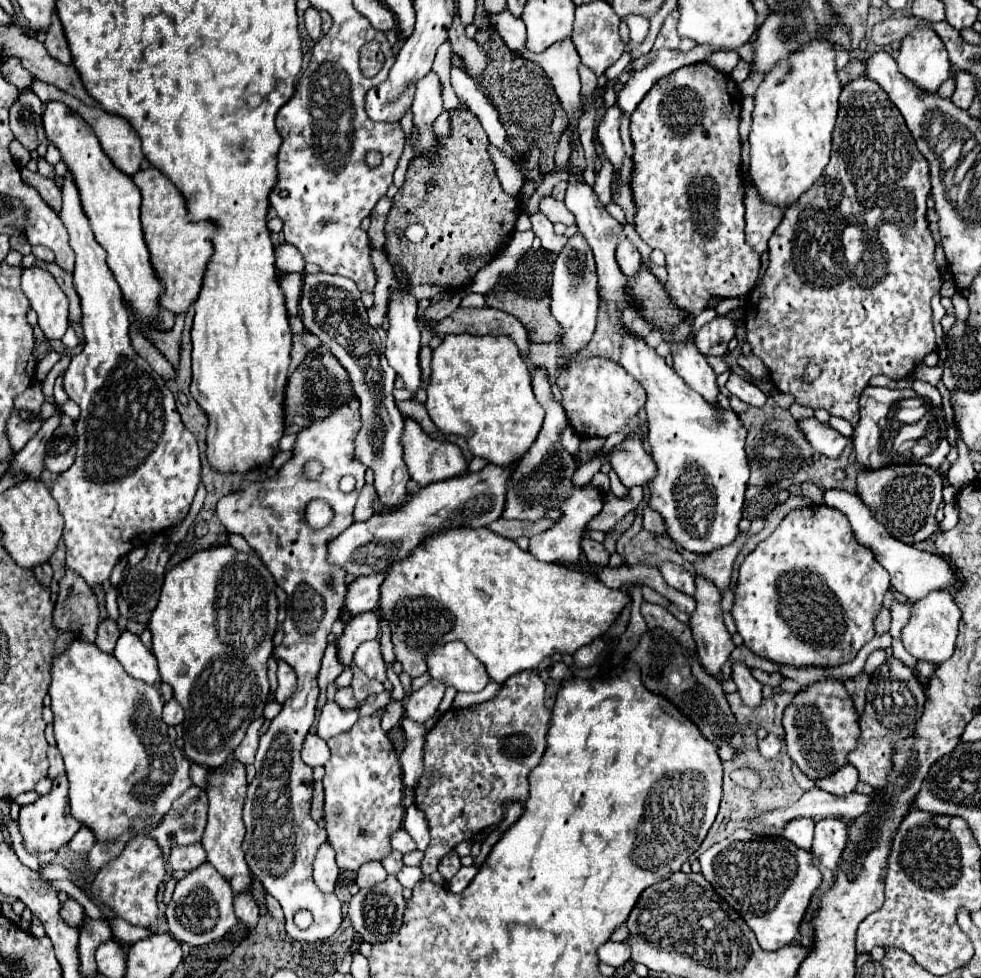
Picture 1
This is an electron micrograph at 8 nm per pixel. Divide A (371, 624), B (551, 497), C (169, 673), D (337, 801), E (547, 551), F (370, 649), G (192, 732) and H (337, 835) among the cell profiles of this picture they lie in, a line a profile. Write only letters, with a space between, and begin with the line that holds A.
A
B
C G
D H
E
F

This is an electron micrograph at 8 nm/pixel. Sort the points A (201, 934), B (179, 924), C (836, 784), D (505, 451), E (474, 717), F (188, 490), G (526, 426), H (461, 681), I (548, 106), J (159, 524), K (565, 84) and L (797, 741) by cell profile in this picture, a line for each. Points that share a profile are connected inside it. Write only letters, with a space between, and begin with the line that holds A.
A B
C
D G
E
F J
H
I
K
L

